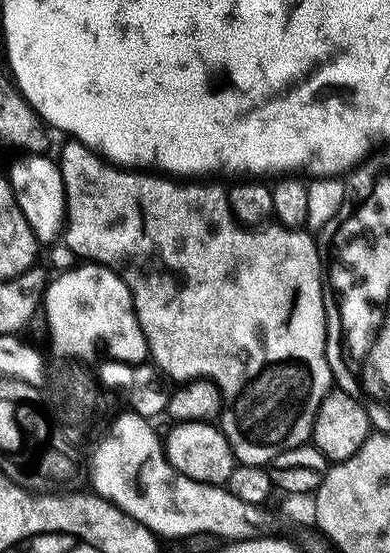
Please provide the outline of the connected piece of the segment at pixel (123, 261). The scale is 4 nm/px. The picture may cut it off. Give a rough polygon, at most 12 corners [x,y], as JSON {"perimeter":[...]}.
{"perimeter":[[58,157],[63,245],[128,285],[151,361],[210,372],[232,455],[334,386],[307,229],[225,187]]}

